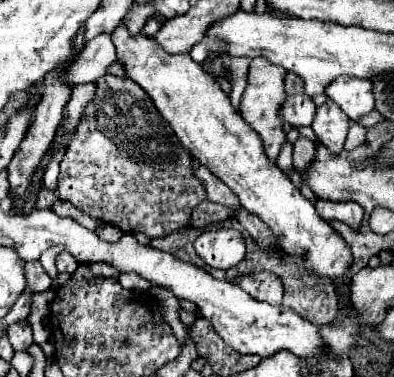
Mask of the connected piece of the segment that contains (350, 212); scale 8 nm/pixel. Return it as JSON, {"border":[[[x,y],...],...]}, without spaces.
{"border":[[[317,200],[315,204],[319,216],[323,220],[339,220],[357,230],[363,220],[363,208],[357,202],[329,202],[329,200]]]}

